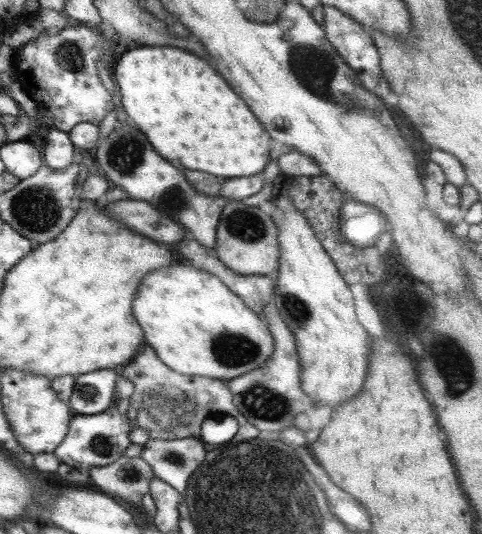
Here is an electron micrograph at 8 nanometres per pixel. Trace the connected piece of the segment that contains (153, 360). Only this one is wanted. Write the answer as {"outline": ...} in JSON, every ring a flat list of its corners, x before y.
{"outline":[[147,344,139,347,129,363,123,367,115,367,118,375,133,383,133,392,128,397,128,407,135,409,133,424,144,429,149,439,183,439,187,437,200,439,200,425,211,415,228,415,238,423,232,441,242,441,257,437,257,429,241,415,232,404,232,395,226,380,205,378,204,376,188,376,171,371,155,356]]}

